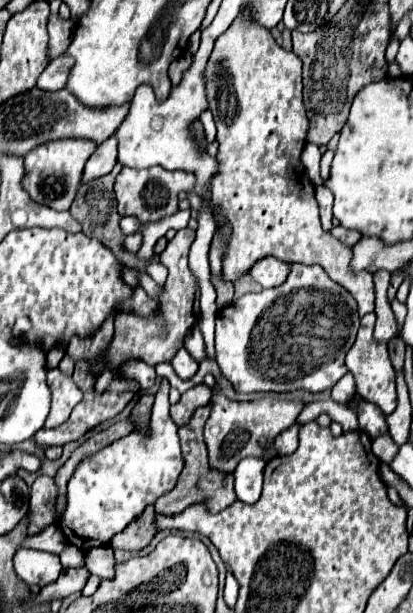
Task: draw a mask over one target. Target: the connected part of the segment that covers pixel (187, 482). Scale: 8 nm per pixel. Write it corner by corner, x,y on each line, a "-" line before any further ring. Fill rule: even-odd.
209,405
197,409
191,417
191,421
179,429
179,437
181,437
181,449
183,449
183,459
185,459
185,467
183,473
175,485
173,491
169,491
167,495
163,495
157,503
155,503
155,511
159,515
179,515
183,513
187,507
195,505
195,503
205,503
209,513
219,513
225,507
229,507
235,501
235,491
233,491
233,475
221,475
217,471
209,471
209,463
207,463
207,447
203,441
203,425
209,417

